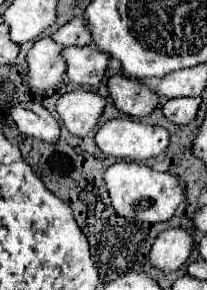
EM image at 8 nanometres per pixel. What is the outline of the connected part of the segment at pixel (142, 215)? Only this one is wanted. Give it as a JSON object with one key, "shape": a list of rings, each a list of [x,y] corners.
{"shape":[[[113,163],[105,171],[105,183],[115,211],[123,217],[135,217],[139,221],[169,221],[175,215],[175,209],[185,201],[185,185],[177,175],[159,173],[143,163]]]}

